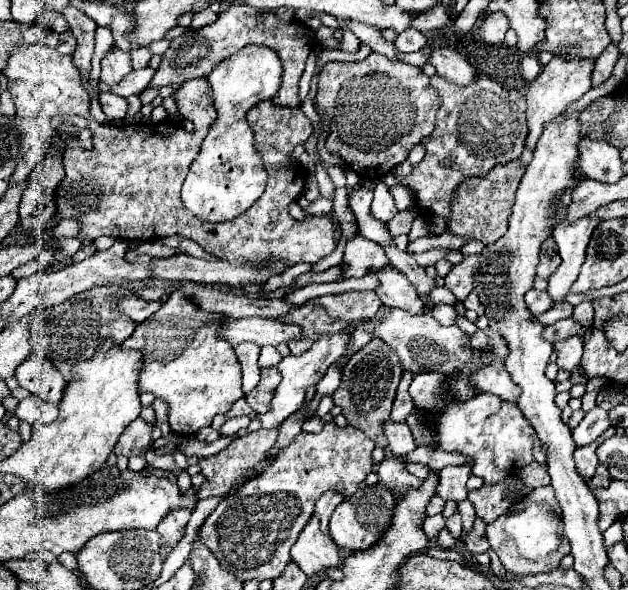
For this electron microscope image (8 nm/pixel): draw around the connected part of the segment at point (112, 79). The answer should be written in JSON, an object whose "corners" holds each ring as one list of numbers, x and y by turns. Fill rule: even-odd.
{"corners":[[110,50,102,60,100,82,108,86,116,86,128,72,132,72,130,54,122,50]]}

